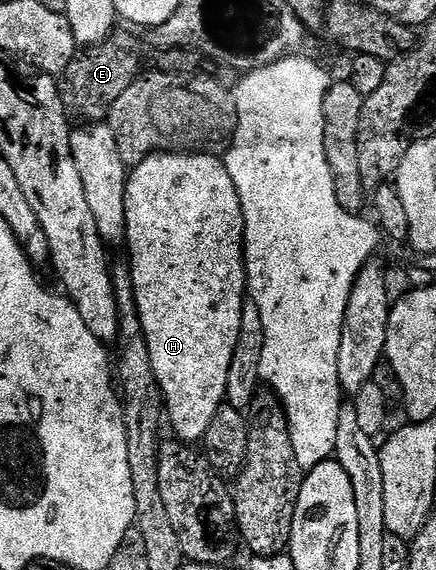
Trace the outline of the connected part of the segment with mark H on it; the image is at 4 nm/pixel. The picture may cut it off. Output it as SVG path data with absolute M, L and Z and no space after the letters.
M158 152L147 156L141 164L135 165L128 173L126 184L126 249L132 259L132 289L136 295L136 309L142 322L146 346L150 350L150 362L158 378L158 386L164 395L164 410L167 423L172 423L171 435L189 445L203 441L206 430L214 416L226 404L226 378L230 374L230 362L238 346L238 334L242 330L242 310L246 299L248 275L244 269L244 219L242 202L238 202L238 190L234 178L230 178L228 167L220 156L193 156L183 152Z

